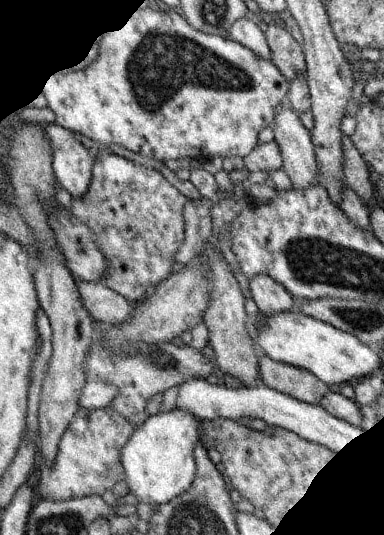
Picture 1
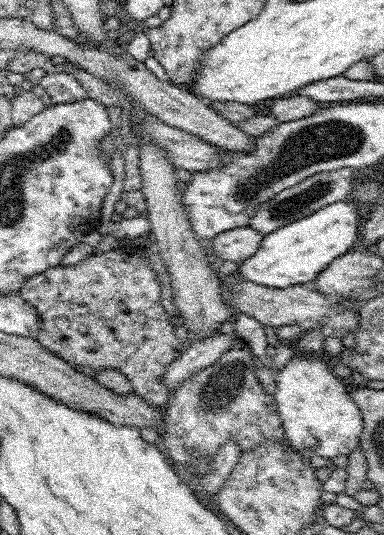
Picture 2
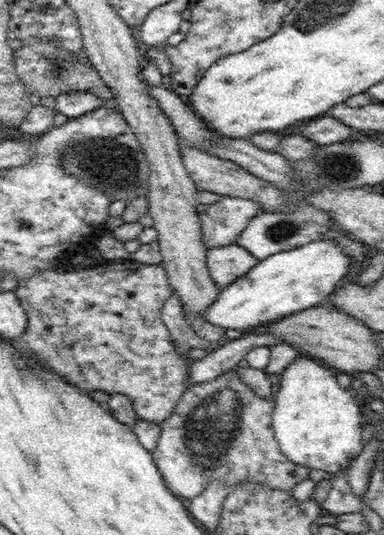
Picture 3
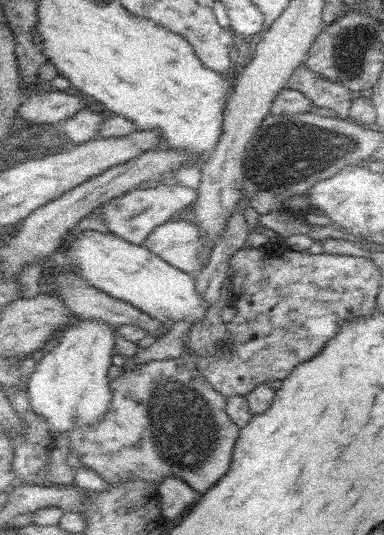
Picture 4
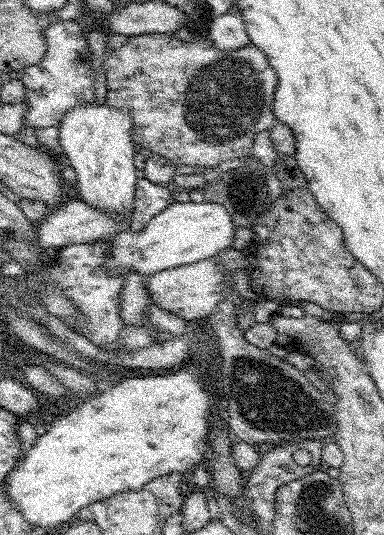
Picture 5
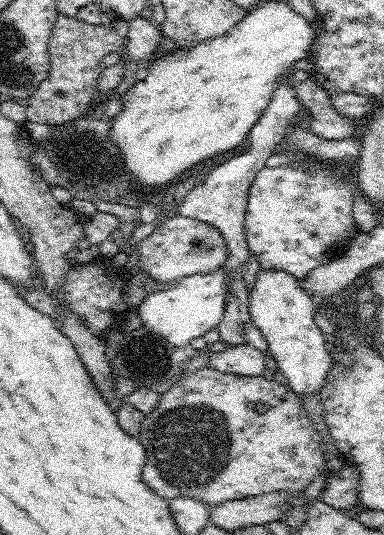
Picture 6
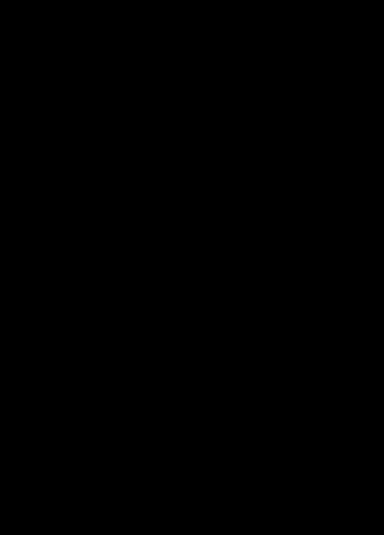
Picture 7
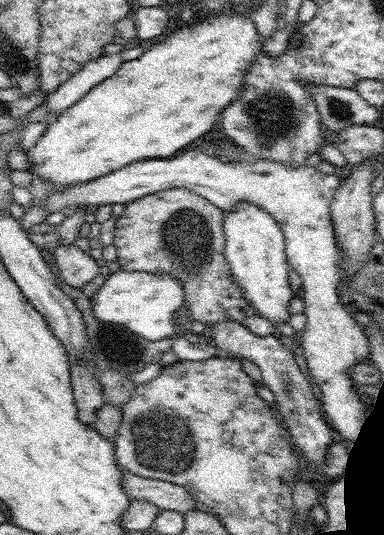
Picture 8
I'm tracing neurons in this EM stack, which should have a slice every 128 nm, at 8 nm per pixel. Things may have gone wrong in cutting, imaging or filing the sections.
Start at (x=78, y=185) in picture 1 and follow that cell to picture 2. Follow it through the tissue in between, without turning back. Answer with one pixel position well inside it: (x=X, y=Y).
(x=11, y=314)

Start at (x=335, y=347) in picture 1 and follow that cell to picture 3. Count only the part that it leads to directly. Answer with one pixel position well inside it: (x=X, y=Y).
(x=290, y=282)

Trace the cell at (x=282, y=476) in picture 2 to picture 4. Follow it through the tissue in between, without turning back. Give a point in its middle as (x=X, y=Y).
(x=117, y=520)

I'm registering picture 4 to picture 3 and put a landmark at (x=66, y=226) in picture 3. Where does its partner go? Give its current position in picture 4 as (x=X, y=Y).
(x=327, y=214)

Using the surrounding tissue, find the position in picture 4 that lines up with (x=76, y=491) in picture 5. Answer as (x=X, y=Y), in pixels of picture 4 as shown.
(x=122, y=25)

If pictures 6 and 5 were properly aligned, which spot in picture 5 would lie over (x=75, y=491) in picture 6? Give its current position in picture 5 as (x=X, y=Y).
(x=351, y=72)

